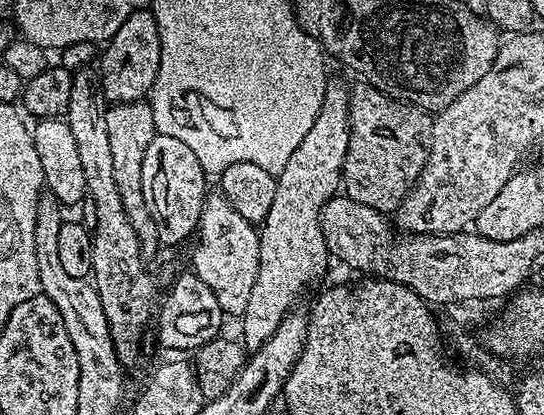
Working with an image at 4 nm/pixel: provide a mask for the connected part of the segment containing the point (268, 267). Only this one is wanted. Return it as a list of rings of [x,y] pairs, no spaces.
[[[336,80],[329,81],[322,96],[318,120],[314,120],[302,144],[294,148],[290,160],[286,160],[286,168],[282,168],[276,179],[270,212],[266,212],[258,230],[258,280],[254,280],[250,300],[239,319],[245,351],[262,348],[262,344],[270,340],[283,318],[294,310],[304,286],[310,285],[330,263],[328,245],[320,227],[320,212],[331,198],[337,197],[342,186],[346,148],[350,144],[348,92],[347,85],[343,86]]]

